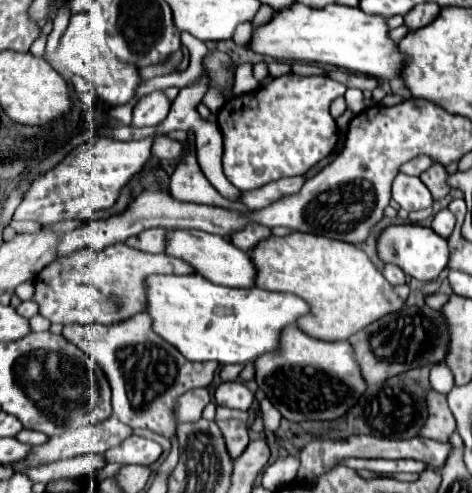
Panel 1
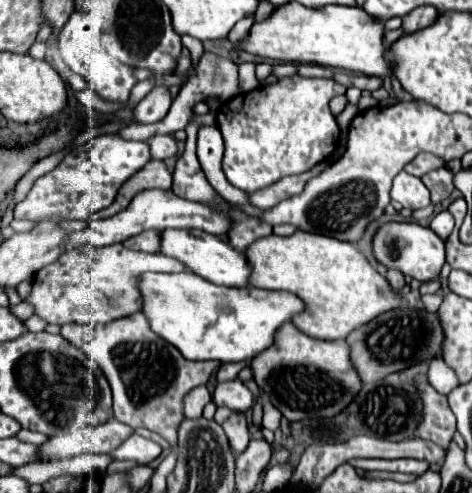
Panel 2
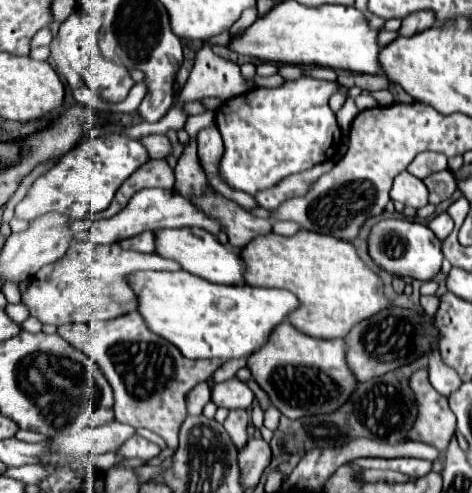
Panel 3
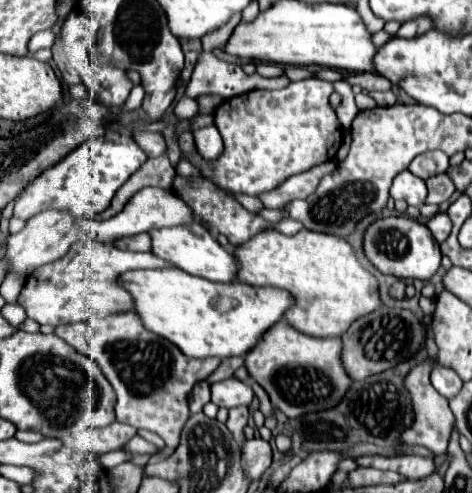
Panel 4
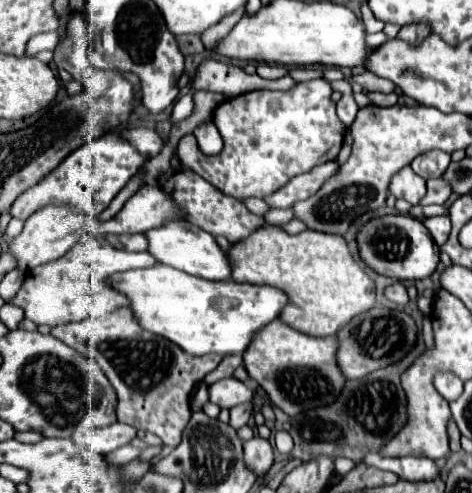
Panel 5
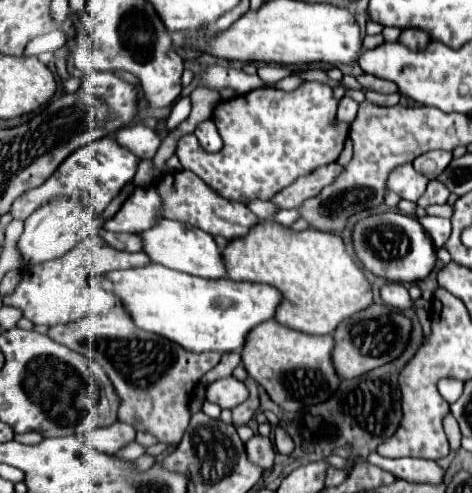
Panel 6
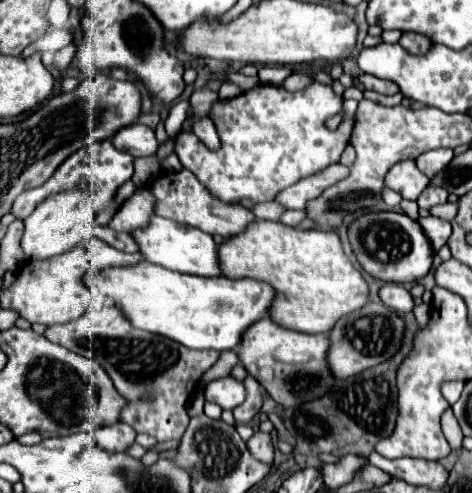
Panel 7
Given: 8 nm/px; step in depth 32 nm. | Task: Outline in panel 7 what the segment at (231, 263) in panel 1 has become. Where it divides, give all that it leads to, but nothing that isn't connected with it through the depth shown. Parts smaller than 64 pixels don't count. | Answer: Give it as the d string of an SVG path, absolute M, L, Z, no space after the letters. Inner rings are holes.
M152 216L148 228L136 230L136 232L132 232L132 236L138 240L140 252L144 254L144 258L152 264L160 264L170 270L196 274L196 276L204 276L204 278L222 276L216 242L212 240L210 234L200 232L198 228L186 226L186 224L180 224L176 220L168 220L162 216Z

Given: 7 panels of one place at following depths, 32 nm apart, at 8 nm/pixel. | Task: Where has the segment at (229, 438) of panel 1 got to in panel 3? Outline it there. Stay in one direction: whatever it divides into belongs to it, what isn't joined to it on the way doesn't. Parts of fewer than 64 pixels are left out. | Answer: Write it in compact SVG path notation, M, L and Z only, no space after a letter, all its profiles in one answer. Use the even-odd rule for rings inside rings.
M230 410L230 416L224 422L226 432L232 436L232 442L236 444L238 450L244 448L244 444L248 442L248 412L246 410Z

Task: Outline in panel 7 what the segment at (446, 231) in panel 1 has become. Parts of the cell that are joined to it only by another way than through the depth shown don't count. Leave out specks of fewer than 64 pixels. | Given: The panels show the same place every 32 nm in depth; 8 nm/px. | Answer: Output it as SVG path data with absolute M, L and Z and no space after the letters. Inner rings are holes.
M426 216L426 218L418 218L418 222L424 228L426 236L430 238L430 244L434 250L440 250L448 242L450 232L452 232L448 220L440 220L436 216Z

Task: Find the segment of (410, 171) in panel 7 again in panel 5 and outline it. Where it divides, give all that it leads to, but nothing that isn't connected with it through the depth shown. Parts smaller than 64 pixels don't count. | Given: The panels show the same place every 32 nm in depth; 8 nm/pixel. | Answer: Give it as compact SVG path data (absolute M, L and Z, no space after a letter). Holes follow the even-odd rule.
M406 166L398 174L394 174L394 178L390 182L390 194L396 198L404 198L412 206L416 206L426 196L426 180L416 176L412 172L412 168Z

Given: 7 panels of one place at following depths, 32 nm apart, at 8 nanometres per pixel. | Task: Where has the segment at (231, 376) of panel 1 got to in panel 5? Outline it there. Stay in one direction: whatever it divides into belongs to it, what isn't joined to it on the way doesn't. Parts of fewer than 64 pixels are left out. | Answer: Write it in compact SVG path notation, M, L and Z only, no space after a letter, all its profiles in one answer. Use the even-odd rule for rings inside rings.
M240 354L224 356L222 362L218 364L218 368L212 370L212 372L208 374L208 378L204 378L204 382L206 382L206 384L214 384L214 382L218 382L218 380L222 380L222 378L228 378L228 376L232 376L232 372L234 372L240 364L242 364L242 356L240 356Z

